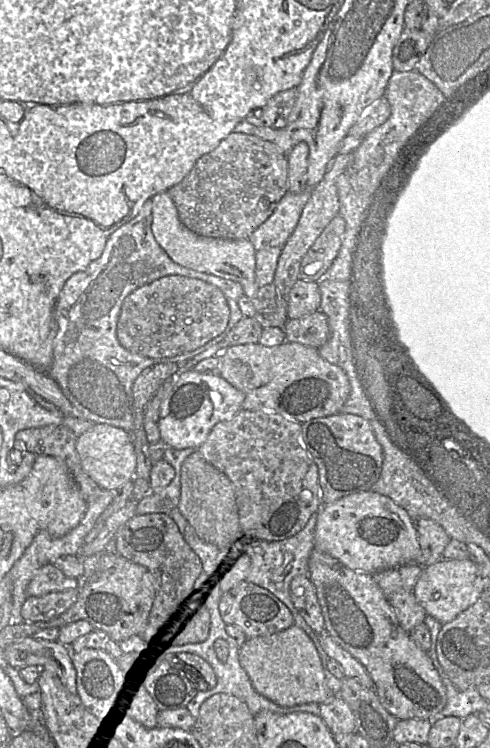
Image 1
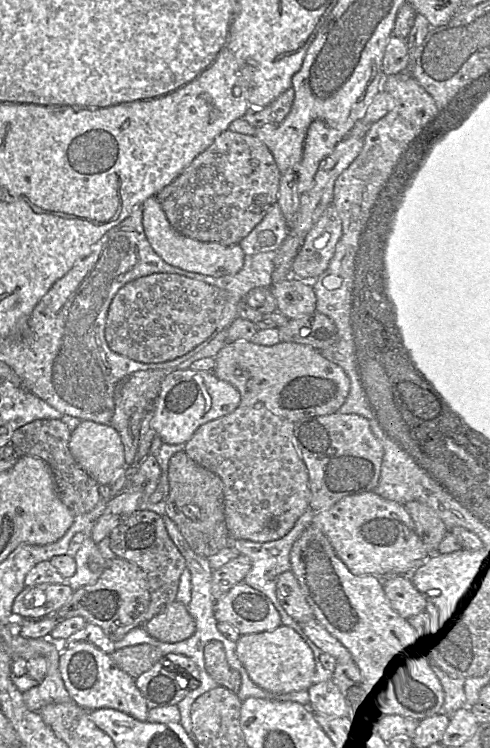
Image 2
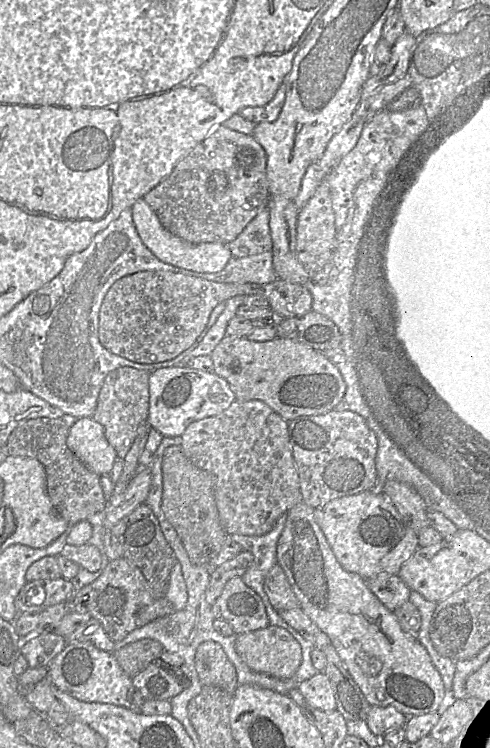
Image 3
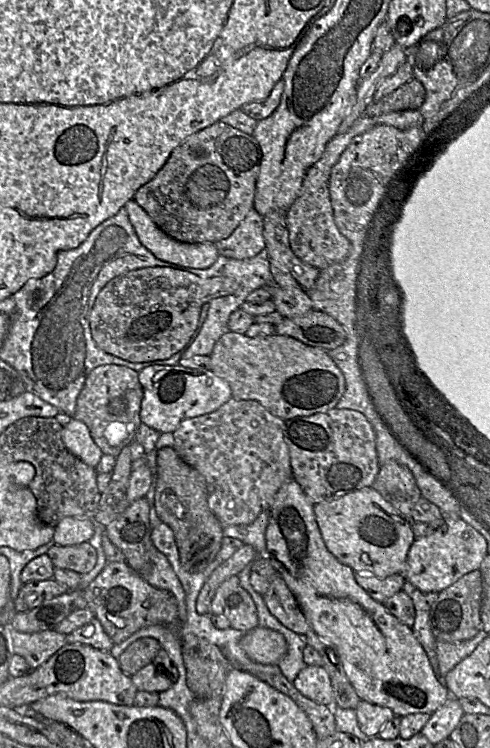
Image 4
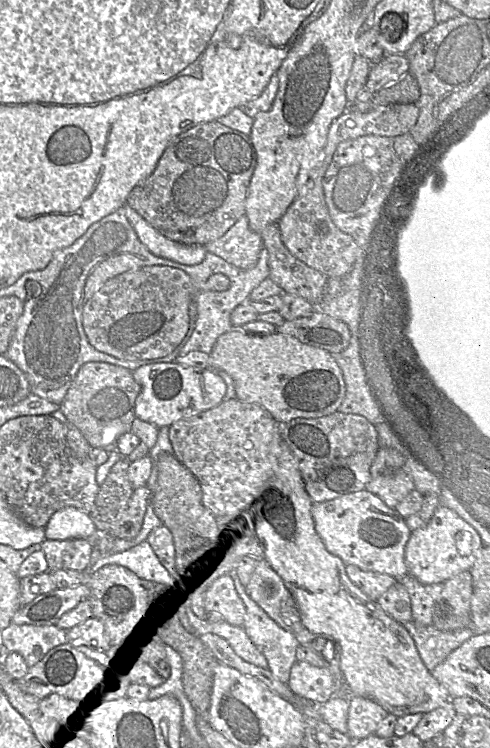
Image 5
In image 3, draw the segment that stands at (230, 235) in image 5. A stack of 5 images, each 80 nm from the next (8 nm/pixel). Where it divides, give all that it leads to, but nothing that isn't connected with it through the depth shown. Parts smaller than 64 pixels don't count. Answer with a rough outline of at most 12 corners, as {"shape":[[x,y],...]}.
{"shape":[[269,210],[227,245],[232,257],[272,250]]}

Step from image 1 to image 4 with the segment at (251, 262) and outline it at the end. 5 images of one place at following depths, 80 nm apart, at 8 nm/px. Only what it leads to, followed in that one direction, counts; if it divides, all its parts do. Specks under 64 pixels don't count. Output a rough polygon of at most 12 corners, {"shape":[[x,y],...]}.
{"shape":[[134,200],[124,208],[141,244],[159,260],[207,269],[214,243],[168,236]]}

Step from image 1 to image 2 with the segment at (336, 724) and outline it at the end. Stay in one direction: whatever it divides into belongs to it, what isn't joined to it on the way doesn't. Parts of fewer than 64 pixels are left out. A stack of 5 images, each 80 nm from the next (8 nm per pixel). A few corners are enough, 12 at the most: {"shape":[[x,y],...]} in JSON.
{"shape":[[332,680],[307,692],[313,712],[347,716],[345,700]]}

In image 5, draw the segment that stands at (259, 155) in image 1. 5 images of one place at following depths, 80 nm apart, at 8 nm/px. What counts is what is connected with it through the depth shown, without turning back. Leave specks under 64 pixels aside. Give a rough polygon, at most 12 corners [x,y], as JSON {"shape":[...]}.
{"shape":[[210,121],[173,137],[126,204],[206,245],[242,216],[257,154]]}

